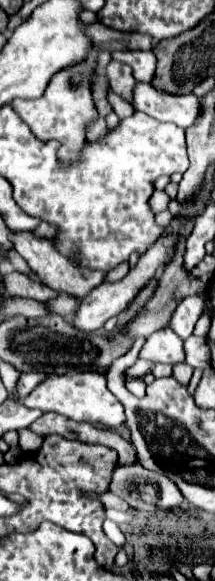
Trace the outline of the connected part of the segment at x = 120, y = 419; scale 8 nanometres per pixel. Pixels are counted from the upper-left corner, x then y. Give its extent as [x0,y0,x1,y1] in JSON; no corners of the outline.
[22,372,124,432]

